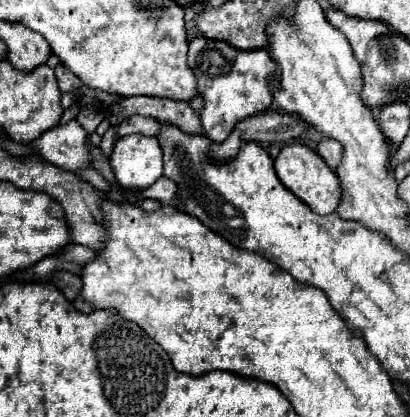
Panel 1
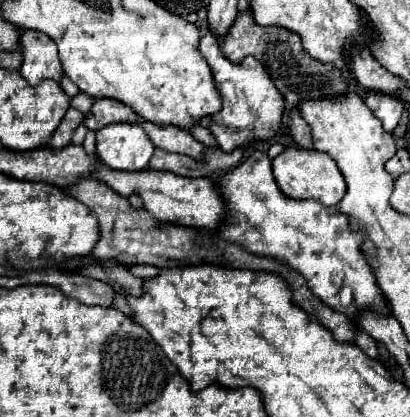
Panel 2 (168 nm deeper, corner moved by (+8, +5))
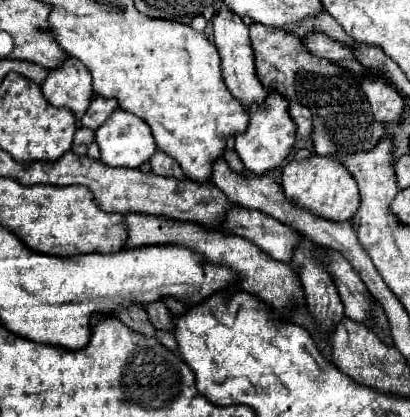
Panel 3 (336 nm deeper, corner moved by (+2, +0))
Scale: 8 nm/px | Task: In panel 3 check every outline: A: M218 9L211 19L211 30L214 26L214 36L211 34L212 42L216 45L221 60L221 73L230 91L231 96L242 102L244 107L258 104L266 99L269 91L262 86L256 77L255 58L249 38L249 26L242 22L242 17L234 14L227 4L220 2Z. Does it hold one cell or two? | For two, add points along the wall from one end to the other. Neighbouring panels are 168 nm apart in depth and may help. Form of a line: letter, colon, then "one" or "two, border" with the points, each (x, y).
A: one

